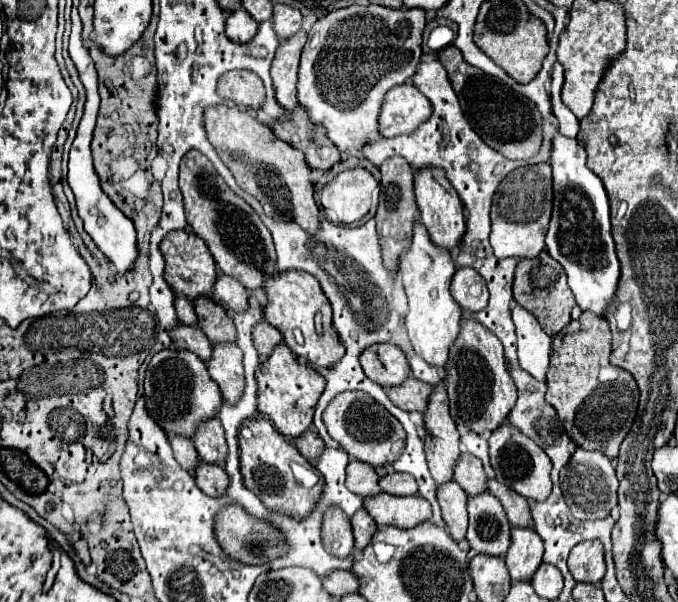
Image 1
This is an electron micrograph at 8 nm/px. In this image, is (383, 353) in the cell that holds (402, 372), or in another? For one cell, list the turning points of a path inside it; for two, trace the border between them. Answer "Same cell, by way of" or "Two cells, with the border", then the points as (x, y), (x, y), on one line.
Same cell, by way of (390, 366)

